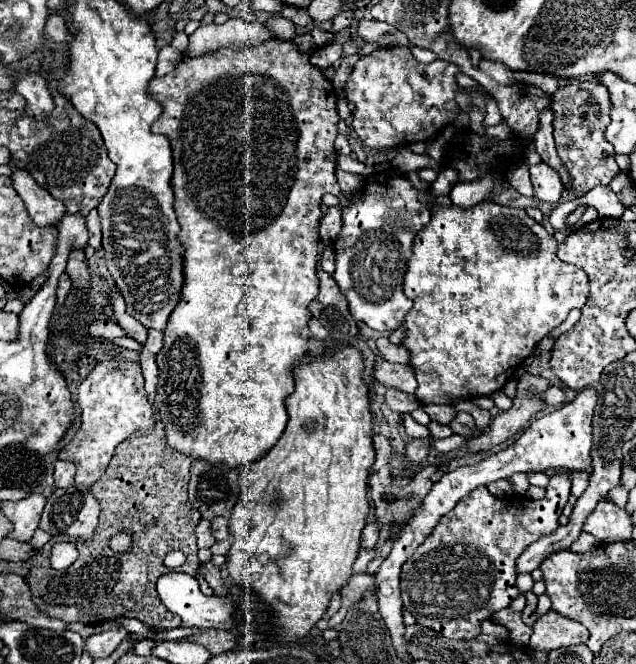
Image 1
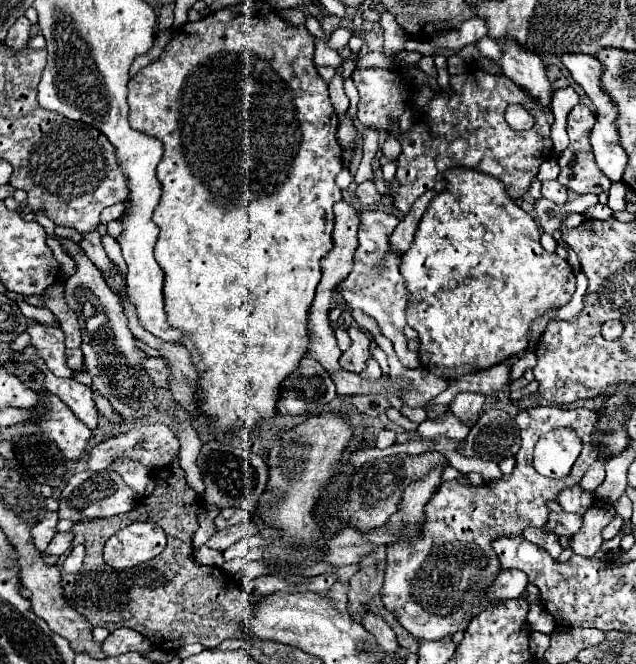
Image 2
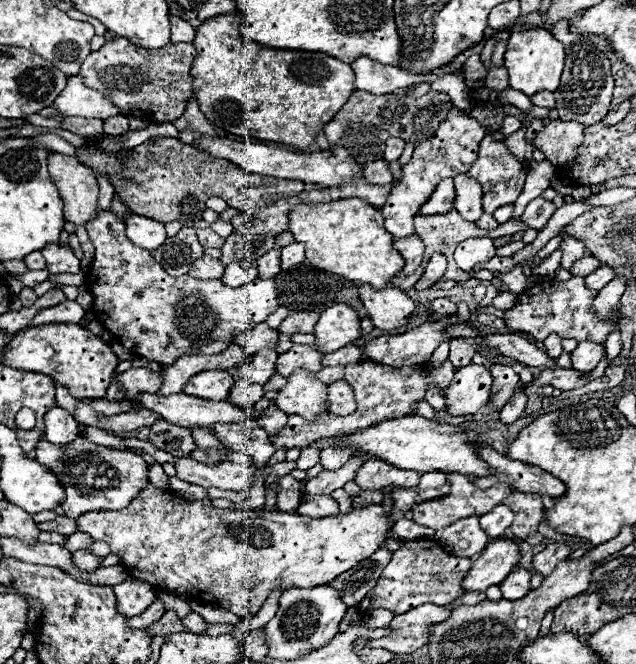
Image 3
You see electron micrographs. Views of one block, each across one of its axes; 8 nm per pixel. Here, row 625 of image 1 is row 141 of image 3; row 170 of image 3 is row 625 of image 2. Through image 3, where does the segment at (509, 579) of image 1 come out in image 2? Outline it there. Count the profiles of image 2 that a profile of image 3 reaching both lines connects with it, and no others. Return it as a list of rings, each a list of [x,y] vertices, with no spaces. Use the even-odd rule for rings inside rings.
[[[534,406],[534,408],[526,408],[520,410],[520,414],[514,418],[518,428],[520,428],[520,440],[522,446],[518,450],[516,458],[516,466],[514,472],[504,476],[504,480],[498,482],[490,482],[490,484],[482,484],[482,486],[468,486],[468,484],[460,484],[458,480],[452,482],[444,482],[438,492],[432,496],[432,500],[426,506],[426,522],[424,528],[420,532],[418,542],[396,542],[392,546],[386,548],[388,554],[388,562],[386,562],[386,578],[380,590],[380,598],[382,598],[382,606],[392,612],[396,616],[396,620],[418,640],[440,640],[444,636],[452,636],[458,630],[464,630],[468,626],[468,622],[488,606],[488,602],[482,600],[484,590],[492,584],[492,580],[496,580],[500,568],[498,568],[498,560],[496,554],[492,554],[492,540],[496,536],[520,536],[524,528],[534,526],[534,528],[542,528],[548,520],[548,506],[546,500],[556,500],[556,496],[564,490],[570,488],[572,484],[578,484],[584,476],[584,472],[592,466],[592,462],[596,460],[598,452],[596,452],[596,444],[592,442],[592,432],[596,430],[596,412],[588,410],[588,408],[576,408],[576,410],[564,410],[558,406]],[[556,428],[572,428],[576,430],[576,434],[580,436],[584,448],[576,460],[576,464],[572,466],[572,472],[566,478],[560,480],[552,480],[546,476],[540,476],[534,466],[532,466],[532,450],[534,444],[538,442],[540,436],[556,430]]]

